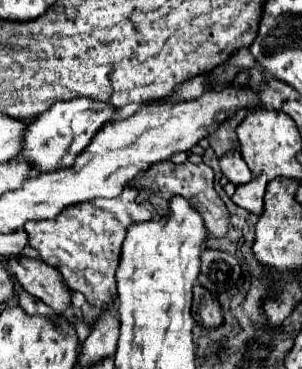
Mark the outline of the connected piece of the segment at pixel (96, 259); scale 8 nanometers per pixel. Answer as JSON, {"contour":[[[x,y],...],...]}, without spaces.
{"contour":[[[127,186],[117,198],[95,198],[91,202],[81,202],[65,208],[53,220],[33,220],[25,224],[29,244],[41,254],[43,262],[59,270],[67,288],[73,292],[81,292],[93,306],[109,304],[113,296],[117,296],[115,270],[119,264],[121,244],[125,240],[127,228],[137,222],[147,222],[155,214],[155,208],[149,202],[137,204],[135,198],[137,190]]]}

